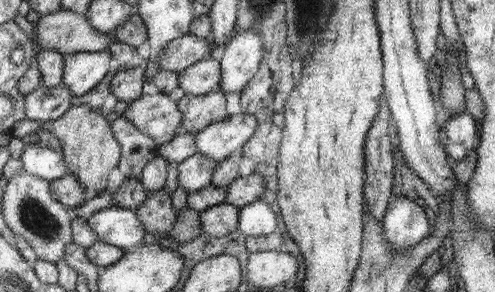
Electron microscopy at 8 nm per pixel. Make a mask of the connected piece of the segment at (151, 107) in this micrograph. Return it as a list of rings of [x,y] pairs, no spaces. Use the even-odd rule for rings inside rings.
[[[159,92],[155,96],[141,96],[137,101],[121,104],[118,114],[123,114],[138,130],[147,134],[158,146],[165,146],[169,140],[173,140],[181,131],[180,124],[184,122],[184,114],[181,113],[178,102],[173,102],[168,95]]]

